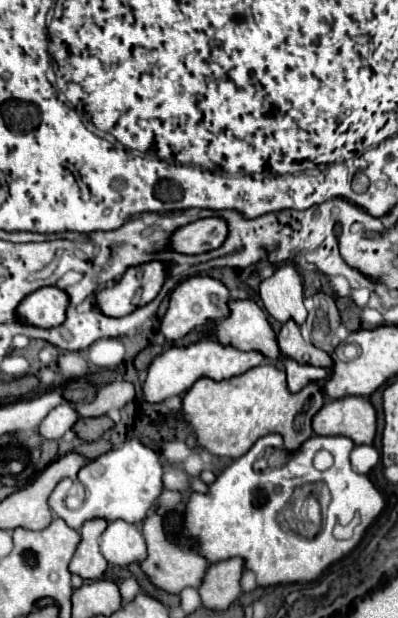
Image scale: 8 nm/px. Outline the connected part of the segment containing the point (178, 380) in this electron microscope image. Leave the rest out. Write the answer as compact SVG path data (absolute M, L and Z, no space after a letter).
M202 339L188 347L172 347L158 355L148 367L148 379L144 381L144 397L148 403L162 403L174 395L184 395L198 379L210 377L214 381L230 379L246 373L252 367L262 365L264 355L258 351L240 351L232 345L222 345L218 339Z

